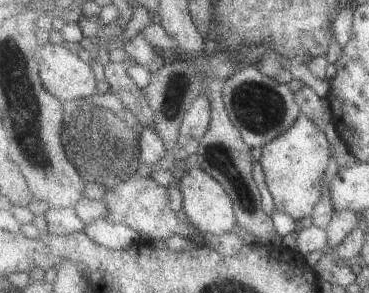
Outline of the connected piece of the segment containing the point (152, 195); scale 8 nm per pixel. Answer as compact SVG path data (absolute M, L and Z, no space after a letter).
M137 173L130 179L122 181L115 187L107 188L103 198L108 207L109 222L124 224L135 229L143 237L153 240L167 240L173 235L182 233L184 222L179 217L179 212L170 209L170 191L168 186L160 186L152 177L142 177Z

